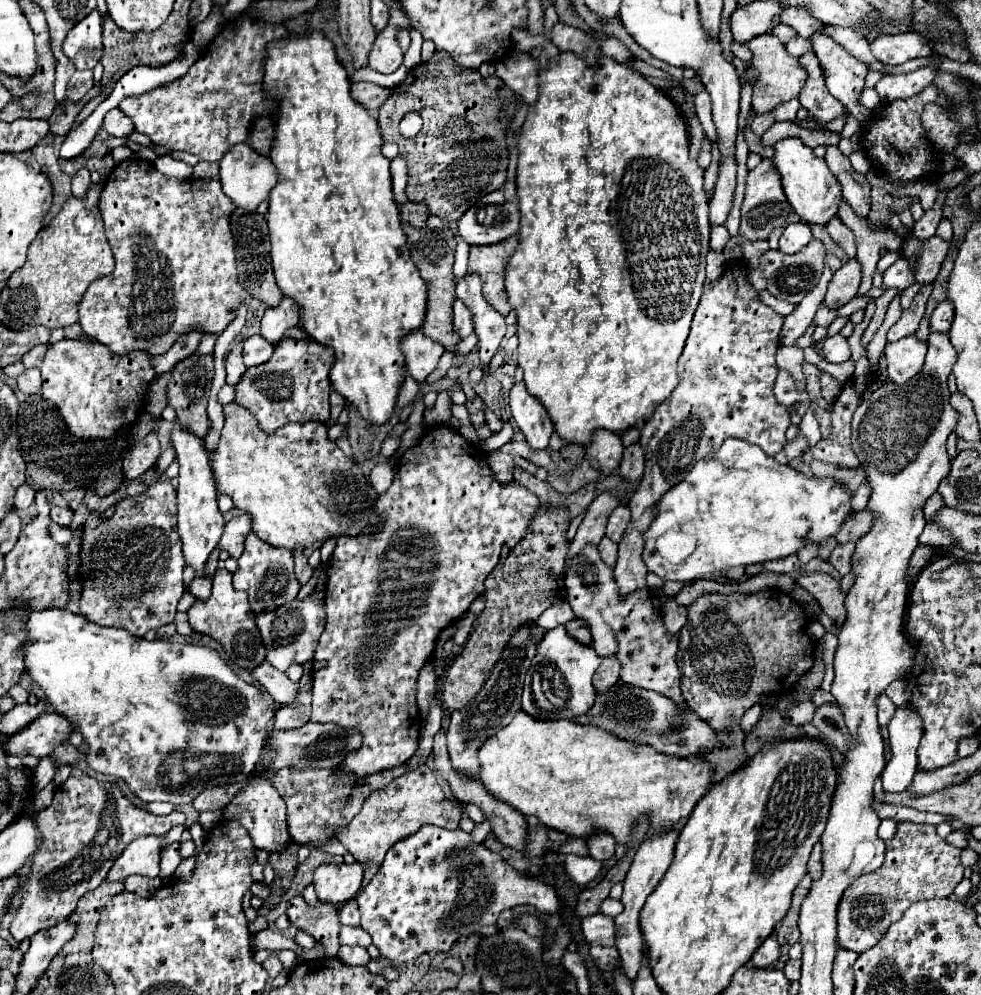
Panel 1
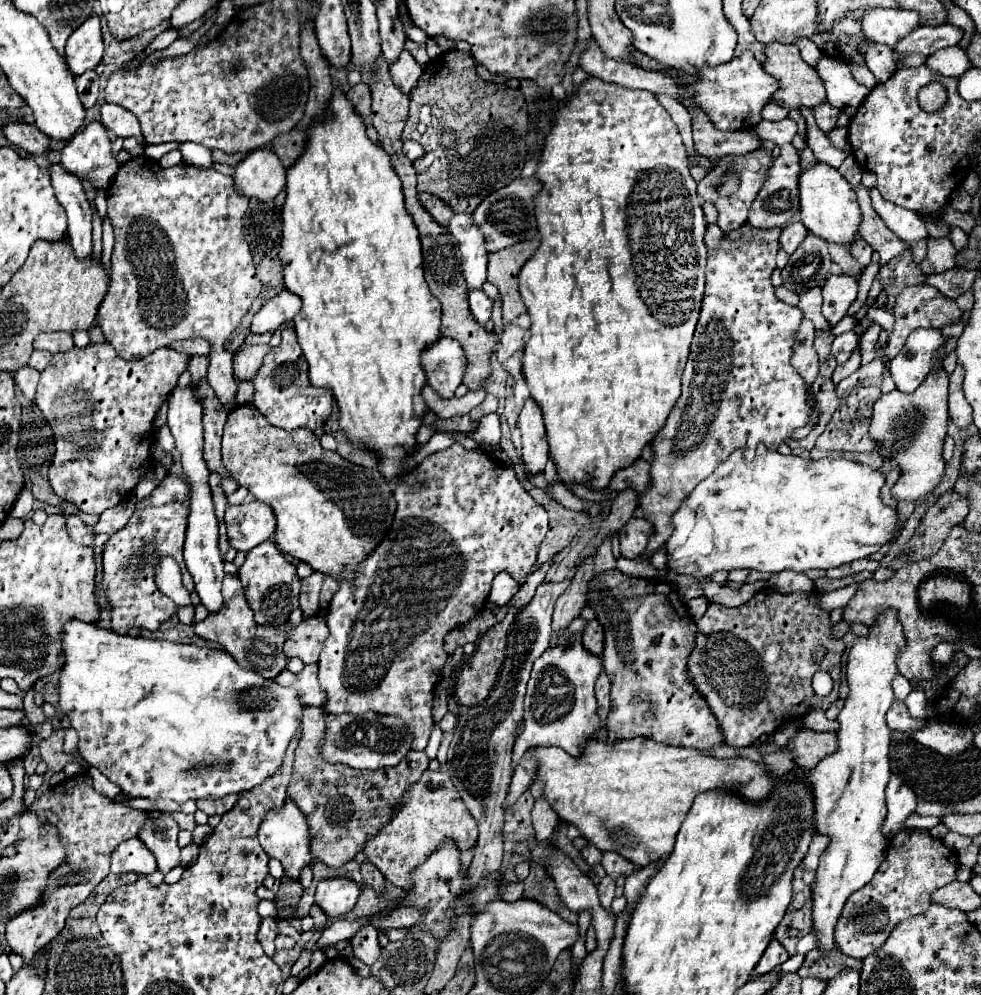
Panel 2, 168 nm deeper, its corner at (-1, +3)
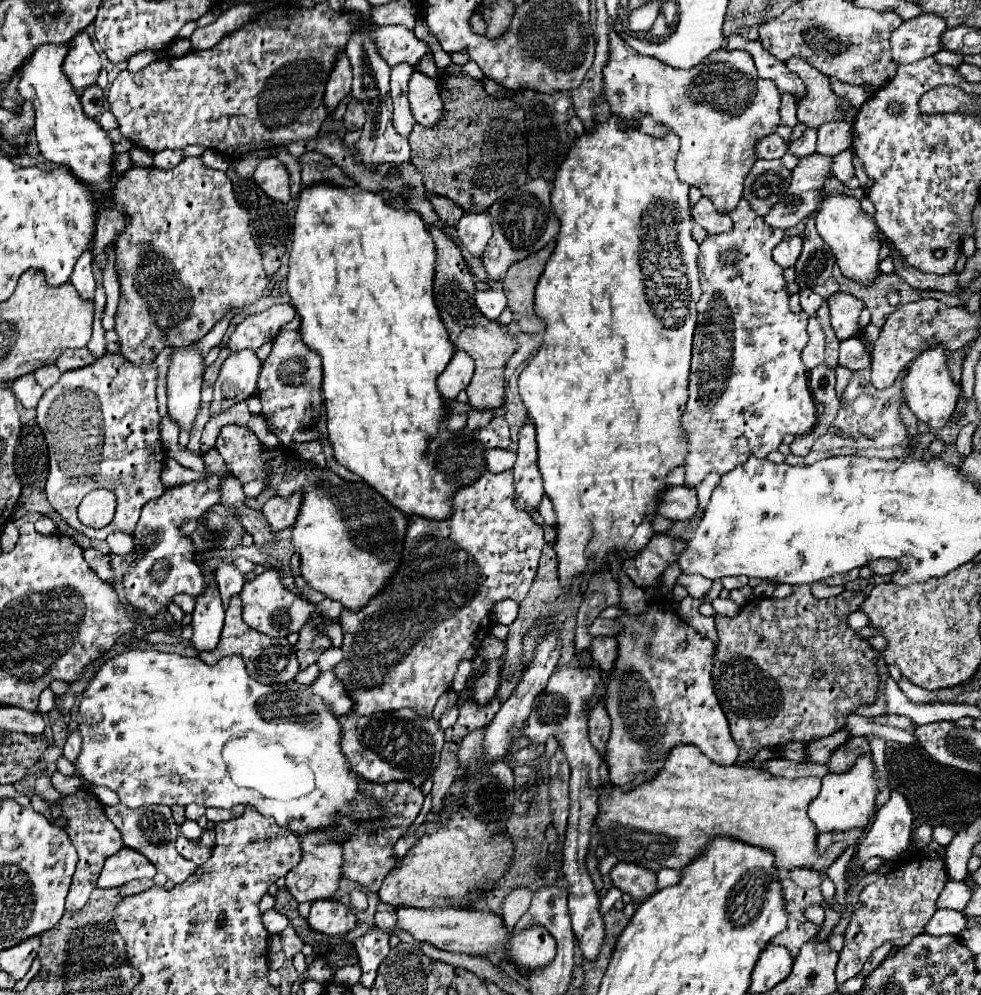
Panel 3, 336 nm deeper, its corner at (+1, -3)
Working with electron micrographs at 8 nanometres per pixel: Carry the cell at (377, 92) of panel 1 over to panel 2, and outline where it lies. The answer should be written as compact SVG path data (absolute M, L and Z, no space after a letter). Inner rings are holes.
M358 83L358 85L354 85L354 87L350 87L350 91L346 93L346 97L348 97L348 101L354 105L354 111L362 117L362 119L366 119L368 115L370 115L370 87L368 85L364 85L364 83Z

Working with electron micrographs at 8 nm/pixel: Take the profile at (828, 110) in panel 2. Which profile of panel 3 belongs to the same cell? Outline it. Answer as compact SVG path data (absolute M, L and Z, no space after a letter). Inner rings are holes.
M830 121L818 129L816 151L820 155L832 157L836 153L842 153L844 149L850 149L850 143L852 143L852 123ZM848 137L850 137L850 141L848 141Z

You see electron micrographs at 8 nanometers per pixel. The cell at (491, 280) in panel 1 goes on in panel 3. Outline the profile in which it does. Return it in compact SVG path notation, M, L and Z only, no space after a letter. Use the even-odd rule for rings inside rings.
M550 241L550 245L546 245L542 251L510 265L510 271L506 271L502 279L508 307L516 315L516 323L522 333L544 331L544 323L534 313L534 287L552 251L554 241Z

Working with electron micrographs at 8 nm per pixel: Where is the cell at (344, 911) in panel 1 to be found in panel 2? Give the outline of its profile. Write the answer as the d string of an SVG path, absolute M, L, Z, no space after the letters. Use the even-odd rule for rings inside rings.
M368 925L362 931L358 931L352 939L352 949L354 957L360 959L364 965L372 965L376 957L380 957L380 945L378 945L378 929Z

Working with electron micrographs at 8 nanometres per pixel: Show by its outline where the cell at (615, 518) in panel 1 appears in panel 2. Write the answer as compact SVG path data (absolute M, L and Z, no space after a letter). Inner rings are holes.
M630 519L628 525L624 525L624 529L618 533L620 537L620 551L626 559L642 559L648 539L654 533L654 525L648 523L646 519Z

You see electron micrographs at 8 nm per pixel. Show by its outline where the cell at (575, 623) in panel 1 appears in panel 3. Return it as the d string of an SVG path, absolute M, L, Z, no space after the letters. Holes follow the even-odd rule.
M594 637L590 643L592 659L598 663L602 671L610 671L616 661L616 639L614 637Z

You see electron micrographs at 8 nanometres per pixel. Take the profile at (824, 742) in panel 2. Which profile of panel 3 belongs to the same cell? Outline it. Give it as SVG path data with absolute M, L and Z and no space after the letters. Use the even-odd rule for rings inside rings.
M850 737L846 743L842 743L838 749L832 751L830 761L826 765L832 773L846 771L846 767L850 767L854 763L854 759L866 749L868 749L866 737Z

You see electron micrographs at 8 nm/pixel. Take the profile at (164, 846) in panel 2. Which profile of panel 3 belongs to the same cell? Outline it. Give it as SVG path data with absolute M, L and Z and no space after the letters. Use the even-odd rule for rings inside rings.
M110 805L106 807L106 817L118 827L122 833L122 841L126 847L136 849L142 853L158 871L162 871L172 883L182 883L186 877L190 877L196 871L196 865L188 859L184 859L176 849L174 841L178 837L178 825L172 819L172 811L166 805L154 805L154 807L138 807L128 809L124 805Z

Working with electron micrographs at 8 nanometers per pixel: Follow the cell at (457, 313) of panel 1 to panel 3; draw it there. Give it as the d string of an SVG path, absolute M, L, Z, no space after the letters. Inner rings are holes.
M486 289L476 291L476 307L486 315L486 319L498 319L500 313L506 309L506 295L502 289Z

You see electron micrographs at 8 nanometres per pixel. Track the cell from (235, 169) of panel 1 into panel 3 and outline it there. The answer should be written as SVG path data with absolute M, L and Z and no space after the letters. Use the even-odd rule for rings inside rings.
M276 157L262 159L254 171L254 183L274 201L286 203L290 199L290 181L284 163Z

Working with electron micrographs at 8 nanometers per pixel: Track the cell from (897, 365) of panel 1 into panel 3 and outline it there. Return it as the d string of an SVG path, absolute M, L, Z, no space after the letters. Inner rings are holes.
M932 345L910 361L910 365L906 367L906 375L902 377L902 393L904 393L906 405L920 421L928 423L934 429L946 425L946 421L954 413L956 399L962 393L960 385L952 381L950 369L946 367L946 347Z

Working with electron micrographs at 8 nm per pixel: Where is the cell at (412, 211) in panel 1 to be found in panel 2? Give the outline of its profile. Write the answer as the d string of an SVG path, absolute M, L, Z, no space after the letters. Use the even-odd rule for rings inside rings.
M420 193L418 195L420 197L420 201L422 201L422 205L428 209L428 213L440 223L440 225L448 225L448 221L450 221L450 217L454 215L454 211L442 201L442 199L438 199L438 197L434 197L434 195L430 195L430 193Z

